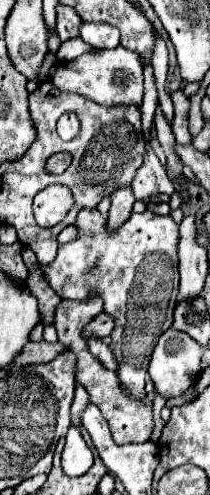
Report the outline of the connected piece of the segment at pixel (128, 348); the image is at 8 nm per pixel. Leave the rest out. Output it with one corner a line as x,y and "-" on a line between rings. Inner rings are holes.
82,208
74,224
78,228
78,238
62,244
56,260
50,266
40,266
40,270
60,298
102,298
104,312
114,318
110,350
118,360
118,376
124,382
122,388
136,398
144,398
144,378
148,372
150,354
160,332
166,332
172,326
172,314
178,302
178,226
170,216
156,216
150,210
142,214
132,212
116,232
108,232
106,222
108,216
100,214
96,208
-
102,284
106,286
106,294
98,294
98,286
-
128,294
130,322
126,318

